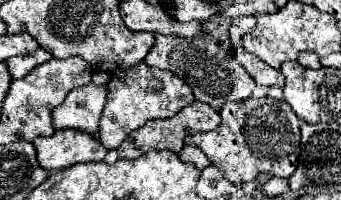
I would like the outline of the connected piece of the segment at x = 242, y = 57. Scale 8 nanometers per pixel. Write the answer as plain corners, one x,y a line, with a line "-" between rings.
239,51
237,57
245,65
247,73
255,79
257,85
261,85
261,87
283,87
285,77
281,71
269,67
267,63
263,63
261,59
257,59
255,55
251,55
247,51

